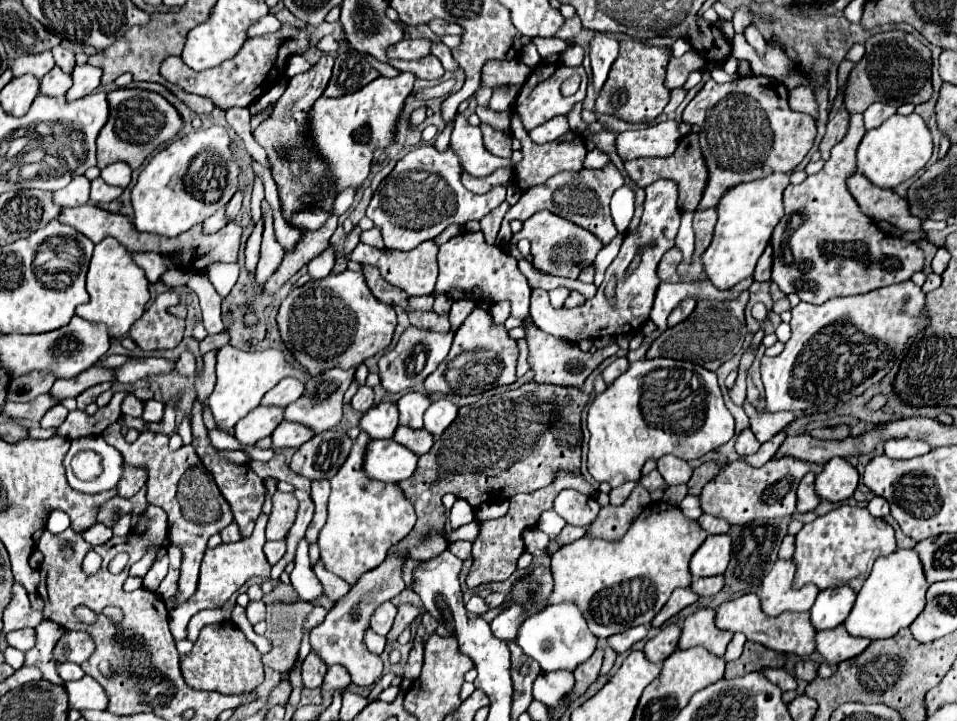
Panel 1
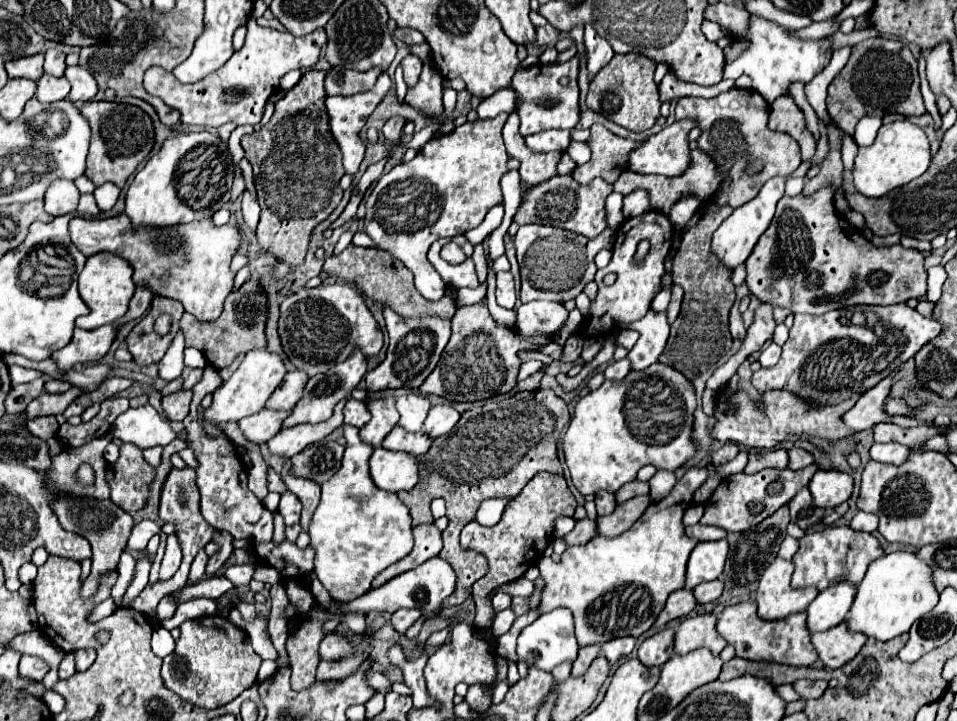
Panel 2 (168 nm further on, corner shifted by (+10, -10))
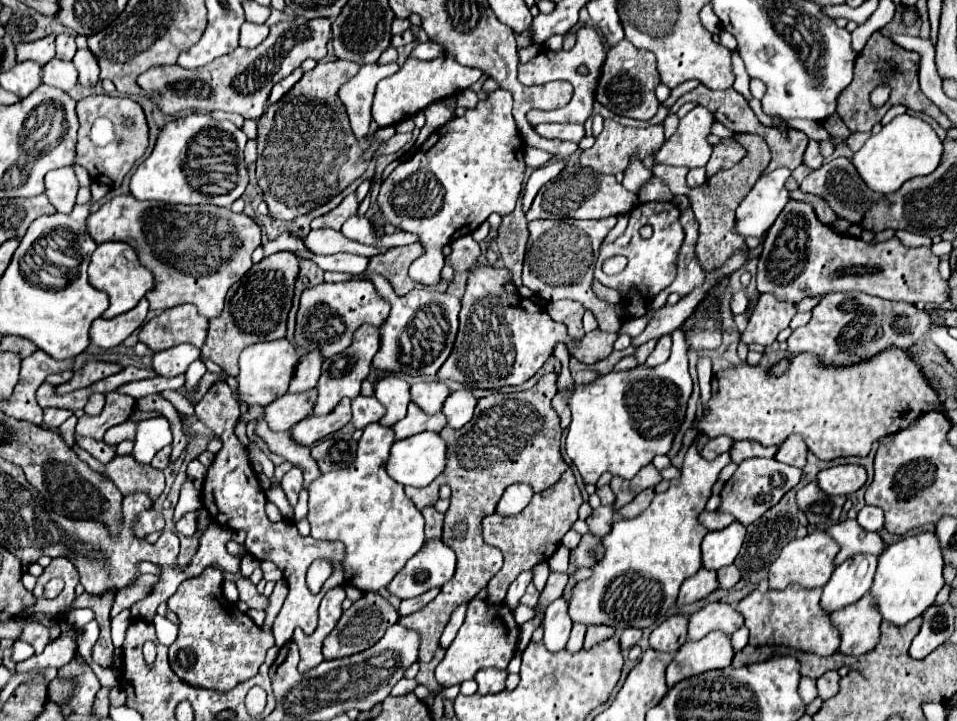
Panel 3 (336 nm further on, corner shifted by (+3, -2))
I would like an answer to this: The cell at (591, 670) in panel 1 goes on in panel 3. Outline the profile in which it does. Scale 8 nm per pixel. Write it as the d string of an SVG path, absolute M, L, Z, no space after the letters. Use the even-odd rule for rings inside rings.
M588 626L586 632L586 640L584 640L584 650L590 650L592 646L608 640L614 636L614 628L612 626Z

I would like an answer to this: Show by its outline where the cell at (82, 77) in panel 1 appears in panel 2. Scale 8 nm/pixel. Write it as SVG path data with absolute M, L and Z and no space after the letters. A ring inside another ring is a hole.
M67 66L65 78L71 82L71 94L69 94L71 102L87 102L97 94L95 78L81 66Z

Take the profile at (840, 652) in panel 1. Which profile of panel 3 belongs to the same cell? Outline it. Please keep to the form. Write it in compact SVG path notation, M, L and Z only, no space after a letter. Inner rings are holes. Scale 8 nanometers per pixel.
M866 594L852 606L846 606L846 610L836 610L836 614L830 614L830 622L840 632L838 650L842 654L860 656L876 646L882 616L872 604L872 598Z

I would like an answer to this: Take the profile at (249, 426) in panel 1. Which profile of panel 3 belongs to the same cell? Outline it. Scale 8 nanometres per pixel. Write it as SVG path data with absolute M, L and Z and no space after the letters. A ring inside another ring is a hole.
M316 390L302 394L284 394L264 408L264 420L268 422L270 430L290 430L296 422L310 414L314 402Z

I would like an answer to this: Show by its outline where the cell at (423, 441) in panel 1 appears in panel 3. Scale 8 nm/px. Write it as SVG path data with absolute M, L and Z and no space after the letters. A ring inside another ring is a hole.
M408 404L408 414L394 426L394 434L396 438L404 440L404 438L410 438L414 434L420 434L420 432L436 432L440 434L442 428L446 426L446 418L442 412L438 414L424 414L416 404Z

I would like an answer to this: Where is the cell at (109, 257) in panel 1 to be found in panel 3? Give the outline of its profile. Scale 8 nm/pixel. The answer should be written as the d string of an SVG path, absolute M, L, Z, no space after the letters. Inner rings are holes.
M124 242L98 244L96 252L92 254L90 266L88 266L88 280L94 288L106 292L108 298L110 298L110 306L102 314L104 318L114 318L118 314L132 310L140 302L140 298L144 298L146 290L150 290L154 286L152 274L138 262L136 252Z

